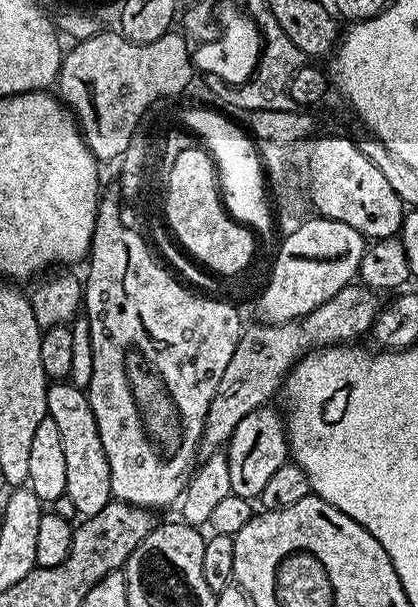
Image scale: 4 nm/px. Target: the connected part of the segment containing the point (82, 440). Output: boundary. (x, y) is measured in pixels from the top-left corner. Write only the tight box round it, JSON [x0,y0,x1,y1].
[46,380,112,516]

